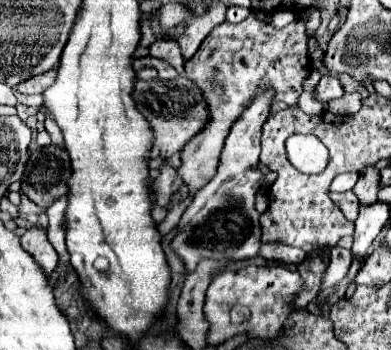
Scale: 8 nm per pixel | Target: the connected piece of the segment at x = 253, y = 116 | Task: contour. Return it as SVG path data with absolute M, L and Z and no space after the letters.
M266 88L232 124L226 144L222 148L216 176L202 190L196 192L192 204L182 214L178 234L172 246L190 272L194 270L200 258L244 260L244 258L258 256L262 242L260 242L260 224L258 224L260 214L254 208L254 198L260 188L262 172L256 170L256 164L260 162L258 156L260 156L262 126L270 116L274 94L276 94L274 88Z

